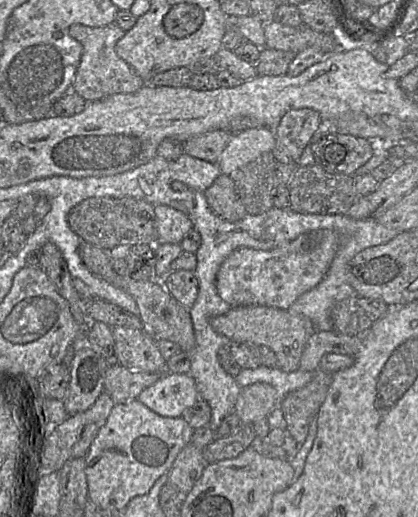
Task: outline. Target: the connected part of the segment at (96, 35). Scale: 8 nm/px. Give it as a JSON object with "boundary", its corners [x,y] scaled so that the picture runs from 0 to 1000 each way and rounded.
{"boundary":[[[275,43],[239,52],[199,46],[167,50],[165,66],[199,91],[172,174],[211,197],[244,193],[273,182],[318,180],[349,162],[278,101],[278,83],[299,68],[299,62]]]}

